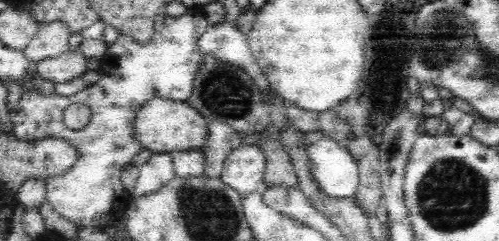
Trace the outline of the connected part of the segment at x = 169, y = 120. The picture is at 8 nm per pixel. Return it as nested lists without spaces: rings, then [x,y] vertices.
[[[156,98],[145,103],[145,106],[136,112],[134,131],[142,148],[154,154],[171,155],[175,151],[203,148],[208,137],[208,123],[199,112],[183,101]]]

